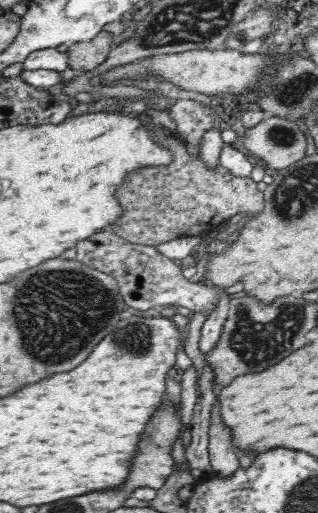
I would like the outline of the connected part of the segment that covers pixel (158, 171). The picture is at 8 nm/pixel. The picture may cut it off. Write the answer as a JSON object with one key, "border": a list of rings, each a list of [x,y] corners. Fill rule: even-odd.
{"border":[[[155,130],[152,139],[168,147],[172,153],[172,162],[166,166],[147,167],[147,169],[143,167],[129,173],[129,179],[117,189],[117,201],[122,207],[122,212],[115,223],[108,225],[112,233],[138,245],[157,247],[161,243],[179,237],[209,234],[222,222],[235,217],[237,213],[257,215],[263,209],[264,193],[257,188],[257,182],[250,176],[233,176],[221,163],[218,169],[209,170],[199,155],[189,154],[185,140],[175,136],[165,136],[161,130]]]}

